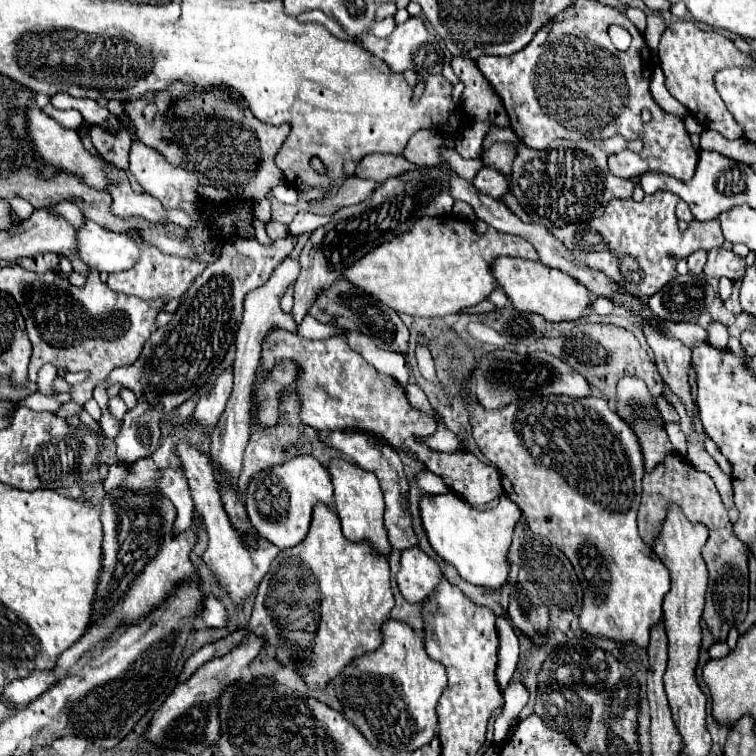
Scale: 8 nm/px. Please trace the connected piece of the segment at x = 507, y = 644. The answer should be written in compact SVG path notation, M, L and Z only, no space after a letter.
M498 617L498 635L500 635L500 649L498 649L498 671L496 671L496 679L500 689L506 689L506 683L512 679L512 675L516 673L516 663L518 663L518 637L514 633L514 627L510 623L510 619L506 617Z

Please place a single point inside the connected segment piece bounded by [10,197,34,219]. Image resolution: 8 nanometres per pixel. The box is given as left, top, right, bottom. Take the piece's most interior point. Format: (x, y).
(23, 208)

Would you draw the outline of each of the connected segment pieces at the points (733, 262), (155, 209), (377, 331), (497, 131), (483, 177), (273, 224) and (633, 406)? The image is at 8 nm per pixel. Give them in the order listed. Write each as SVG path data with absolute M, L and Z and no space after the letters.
M716 247L708 251L708 263L704 267L704 275L706 279L720 279L720 277L728 277L732 281L742 279L746 271L746 261L738 255L734 255L732 251L726 251L724 247Z
M110 165L108 167L108 173L112 175L112 179L116 181L108 191L114 193L114 203L112 203L112 209L116 215L120 217L132 217L132 215L140 215L140 217L146 217L150 221L170 221L170 223L176 223L180 227L194 227L198 223L198 219L180 209L166 209L158 199L154 199L152 195L146 195L146 193L134 193L130 183L128 183L128 177L122 169Z
M344 277L336 279L328 289L324 289L324 291L320 291L316 295L316 301L310 307L308 315L318 319L320 323L330 323L334 317L348 317L354 323L358 323L358 329L364 335L368 335L378 347L388 349L388 351L406 353L406 347L408 347L408 327L402 323L398 313L394 309L386 307L384 303L378 303L378 299L374 299L370 293L366 295L360 287L352 285Z
M494 125L490 129L490 133L486 135L486 139L484 139L484 151L488 151L492 147L492 143L496 143L496 141L508 141L508 143L516 145L518 137L514 135L514 131L510 127L498 127L498 125Z
M482 167L480 169L480 173L474 179L474 187L478 191L494 197L494 199L502 199L510 191L508 189L508 179L500 171L496 171L492 167Z
M270 220L268 223L266 223L266 232L272 240L286 237L290 234L287 226L274 220Z
M624 377L618 383L618 399L616 399L616 411L622 415L622 419L626 419L630 423L630 427L634 427L634 433L638 435L640 443L642 443L642 453L646 459L646 471L652 471L658 463L662 463L662 457L670 455L672 443L668 441L668 435L664 431L664 423L654 407L654 399L650 399L650 393L646 391L646 383L642 383L642 379L638 377Z

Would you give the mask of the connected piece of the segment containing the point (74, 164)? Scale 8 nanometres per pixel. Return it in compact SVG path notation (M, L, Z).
M38 107L28 109L28 123L30 123L30 139L34 139L34 149L54 167L62 167L62 171L72 173L76 177L80 177L86 185L98 189L98 191L106 191L114 181L108 177L106 173L106 161L98 155L92 155L84 149L80 137L76 131L62 127L60 123L56 123L54 119L50 119L44 111L40 111Z

